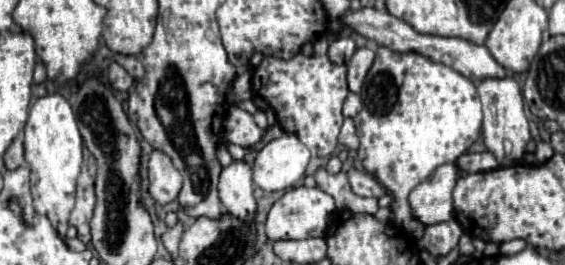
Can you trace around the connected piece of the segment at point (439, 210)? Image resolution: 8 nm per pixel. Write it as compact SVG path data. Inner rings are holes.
M456 163L440 165L426 181L416 185L410 193L412 213L424 223L434 225L442 221L450 221L454 217L452 191L460 177L460 169Z

